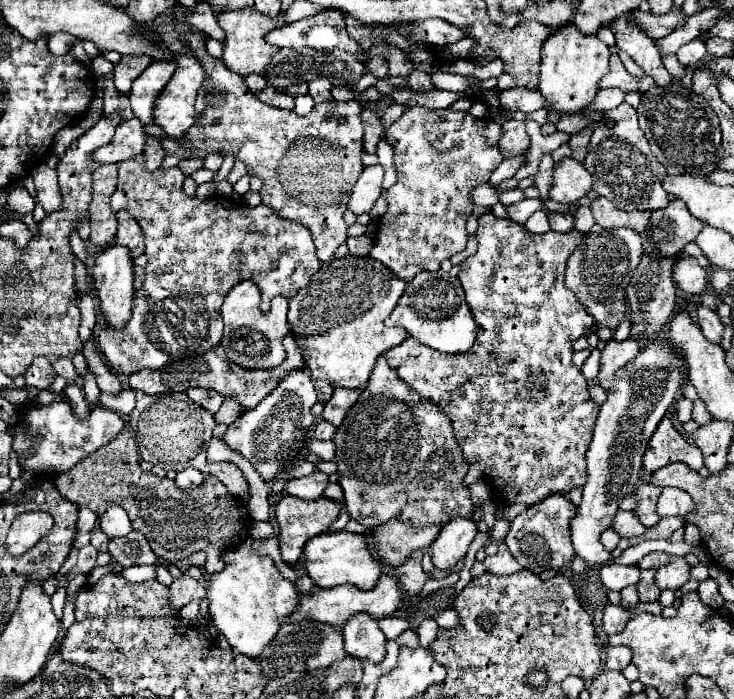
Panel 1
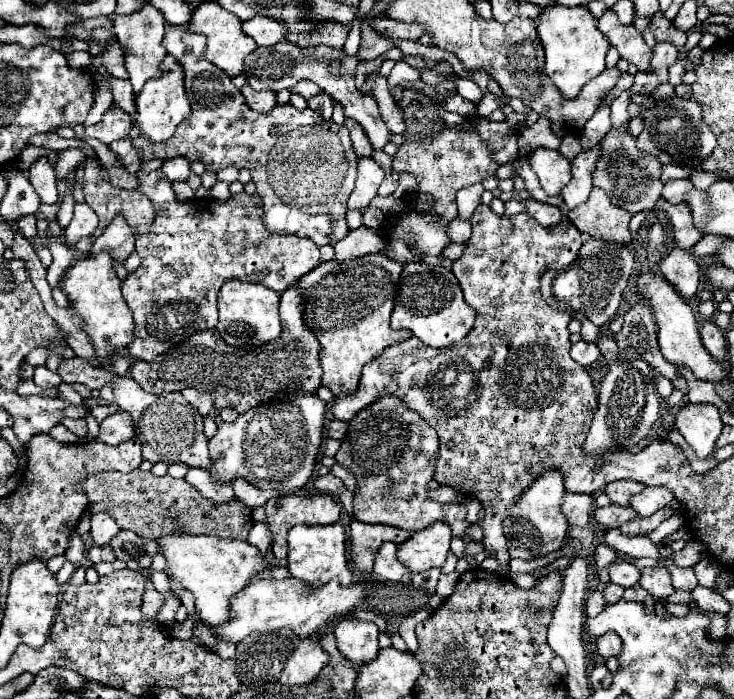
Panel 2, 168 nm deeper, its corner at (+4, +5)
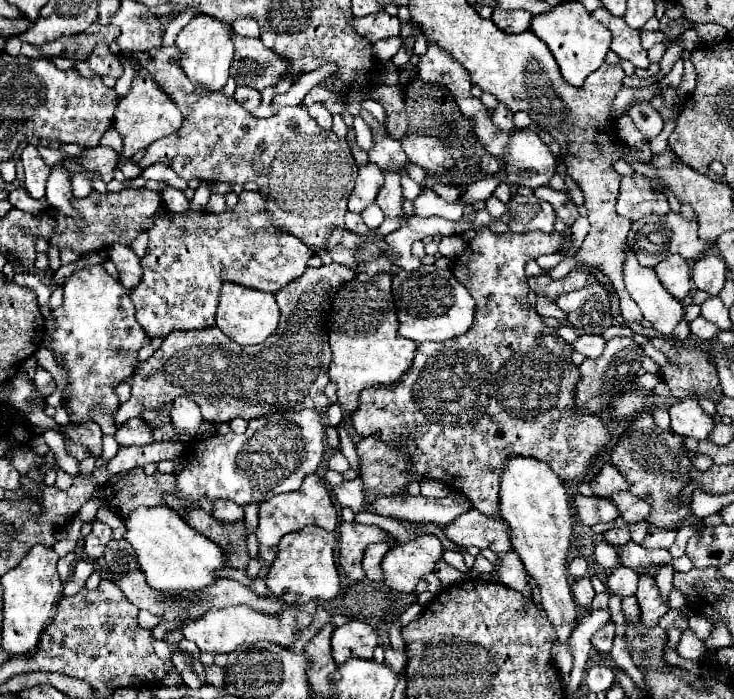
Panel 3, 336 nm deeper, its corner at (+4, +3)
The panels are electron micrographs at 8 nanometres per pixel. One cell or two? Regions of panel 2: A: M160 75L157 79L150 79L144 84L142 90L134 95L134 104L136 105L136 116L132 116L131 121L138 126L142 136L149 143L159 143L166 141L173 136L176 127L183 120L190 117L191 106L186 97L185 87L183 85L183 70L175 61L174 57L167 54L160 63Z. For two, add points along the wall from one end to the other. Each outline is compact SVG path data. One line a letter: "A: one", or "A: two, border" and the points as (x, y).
A: one

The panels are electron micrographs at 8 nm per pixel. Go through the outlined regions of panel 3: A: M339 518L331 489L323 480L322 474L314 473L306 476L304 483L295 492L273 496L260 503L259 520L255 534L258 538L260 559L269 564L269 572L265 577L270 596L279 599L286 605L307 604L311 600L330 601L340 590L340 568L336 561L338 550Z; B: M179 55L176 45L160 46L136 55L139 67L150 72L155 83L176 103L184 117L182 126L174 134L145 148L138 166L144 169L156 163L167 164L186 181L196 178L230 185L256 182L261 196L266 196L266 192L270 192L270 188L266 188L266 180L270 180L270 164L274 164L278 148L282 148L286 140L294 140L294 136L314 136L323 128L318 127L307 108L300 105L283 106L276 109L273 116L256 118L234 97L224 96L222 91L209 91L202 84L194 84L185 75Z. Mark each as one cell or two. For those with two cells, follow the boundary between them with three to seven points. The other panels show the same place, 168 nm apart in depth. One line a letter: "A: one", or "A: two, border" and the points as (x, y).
A: two, border (337, 531), (315, 524), (289, 531), (279, 540), (277, 555), (270, 564)
B: one

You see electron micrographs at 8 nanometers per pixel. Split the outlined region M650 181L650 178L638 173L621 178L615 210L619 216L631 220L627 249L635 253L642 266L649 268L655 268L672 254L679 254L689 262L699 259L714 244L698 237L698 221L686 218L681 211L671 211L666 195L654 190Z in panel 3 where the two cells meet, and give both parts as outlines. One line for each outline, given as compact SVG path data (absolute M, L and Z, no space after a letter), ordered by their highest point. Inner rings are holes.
M643 174L622 176L615 210L619 216L636 221L650 214L671 211L666 195L652 188L651 179Z
M670 211L668 214L650 214L636 221L631 221L627 236L627 249L635 253L642 266L655 268L661 260L672 254L679 254L687 261L697 260L713 247L713 243L698 237L699 224L694 218L686 218L683 212Z

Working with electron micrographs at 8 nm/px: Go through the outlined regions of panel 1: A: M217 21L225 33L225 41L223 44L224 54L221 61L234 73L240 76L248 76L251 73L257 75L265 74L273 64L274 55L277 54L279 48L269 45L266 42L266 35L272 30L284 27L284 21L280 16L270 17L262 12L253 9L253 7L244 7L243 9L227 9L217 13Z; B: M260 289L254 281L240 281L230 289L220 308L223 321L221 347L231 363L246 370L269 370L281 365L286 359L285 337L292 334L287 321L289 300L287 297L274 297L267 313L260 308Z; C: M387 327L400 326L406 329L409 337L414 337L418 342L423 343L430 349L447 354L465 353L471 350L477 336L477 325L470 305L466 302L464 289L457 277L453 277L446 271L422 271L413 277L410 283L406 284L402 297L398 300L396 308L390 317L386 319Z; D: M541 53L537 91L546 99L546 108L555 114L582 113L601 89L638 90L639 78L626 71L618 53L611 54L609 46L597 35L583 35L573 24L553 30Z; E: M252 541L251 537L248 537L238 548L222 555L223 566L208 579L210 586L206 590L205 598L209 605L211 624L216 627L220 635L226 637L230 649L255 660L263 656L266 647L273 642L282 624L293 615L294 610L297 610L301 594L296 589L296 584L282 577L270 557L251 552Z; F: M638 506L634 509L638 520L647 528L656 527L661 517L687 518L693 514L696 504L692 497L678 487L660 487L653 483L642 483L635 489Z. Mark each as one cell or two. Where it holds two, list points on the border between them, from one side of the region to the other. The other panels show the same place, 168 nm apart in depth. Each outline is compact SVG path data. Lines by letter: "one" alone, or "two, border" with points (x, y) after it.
A: one
B: one
C: one
D: two, border (610, 53), (608, 57), (608, 71), (599, 81), (599, 89)
E: one
F: two, border (663, 488), (656, 501), (656, 511), (661, 516)

